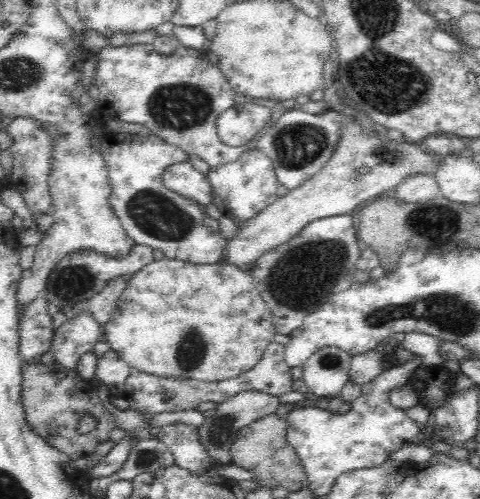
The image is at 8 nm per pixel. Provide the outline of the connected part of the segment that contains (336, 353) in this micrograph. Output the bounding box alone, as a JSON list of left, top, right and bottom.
[303,347,351,398]

